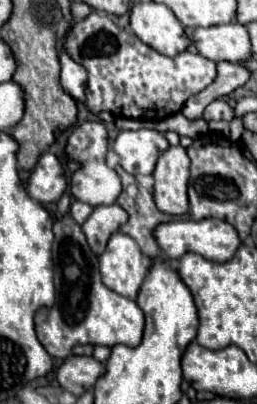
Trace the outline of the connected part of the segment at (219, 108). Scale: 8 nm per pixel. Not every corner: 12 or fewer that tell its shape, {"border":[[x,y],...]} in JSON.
{"border":[[223,99],[207,105],[203,119],[231,121],[233,109]]}

